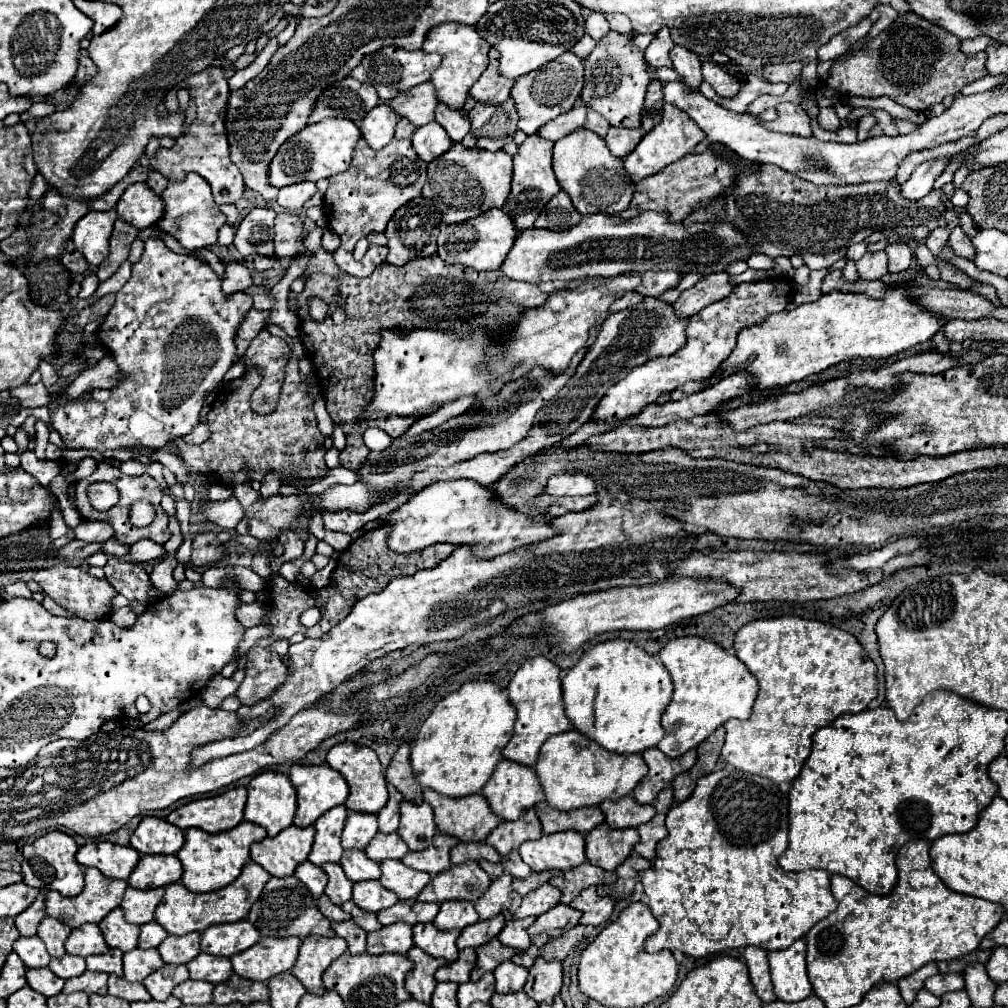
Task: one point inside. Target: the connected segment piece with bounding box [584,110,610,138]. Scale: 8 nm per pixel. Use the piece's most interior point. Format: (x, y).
(595, 122)

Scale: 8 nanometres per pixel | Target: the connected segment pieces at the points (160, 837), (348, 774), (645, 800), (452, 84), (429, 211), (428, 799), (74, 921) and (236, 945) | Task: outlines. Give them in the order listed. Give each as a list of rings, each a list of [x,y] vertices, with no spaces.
[[[144,816],[130,838],[130,846],[140,854],[174,854],[184,846],[184,830],[162,818]]]
[[[342,742],[342,744],[336,744],[336,746],[330,748],[326,760],[328,760],[328,766],[338,770],[346,778],[346,782],[350,786],[350,796],[346,800],[348,810],[378,814],[386,806],[386,802],[388,802],[386,778],[384,778],[380,760],[378,760],[378,756],[376,756],[376,752],[372,748],[360,746],[360,744],[354,744],[354,742]]]
[[[648,748],[646,752],[642,752],[642,758],[648,764],[648,774],[634,788],[632,796],[640,804],[652,804],[656,800],[658,792],[668,788],[678,774],[682,774],[694,766],[696,750],[690,750],[680,758],[668,758],[658,748]]]
[[[440,24],[426,36],[426,44],[422,48],[424,52],[438,52],[442,56],[442,64],[438,70],[432,74],[432,84],[436,88],[436,96],[440,102],[450,104],[452,108],[462,108],[470,88],[478,80],[478,76],[486,70],[488,64],[488,50],[490,44],[482,40],[476,32],[476,26],[466,26],[466,24]]]
[[[416,196],[414,200],[398,208],[398,212],[392,216],[384,232],[388,238],[388,250],[390,250],[386,260],[394,266],[404,266],[412,258],[426,258],[436,254],[436,238],[438,238],[440,222],[442,222],[440,212],[424,196]]]
[[[426,788],[424,802],[434,810],[438,832],[450,834],[460,842],[482,842],[500,824],[500,818],[490,810],[482,794],[454,800]]]
[[[86,868],[86,884],[84,884],[84,890],[78,896],[64,898],[54,890],[46,892],[46,914],[56,918],[56,920],[62,920],[70,928],[78,928],[80,924],[86,924],[86,922],[98,924],[110,910],[120,906],[126,886],[128,886],[126,880],[110,880],[110,878],[102,876],[102,872],[98,872],[96,868]]]
[[[238,920],[232,924],[216,924],[202,932],[202,952],[214,954],[214,956],[234,956],[250,946],[254,946],[260,940],[260,932],[248,922]]]

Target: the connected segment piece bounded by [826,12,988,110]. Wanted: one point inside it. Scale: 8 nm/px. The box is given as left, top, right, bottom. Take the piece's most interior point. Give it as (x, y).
(915, 62)

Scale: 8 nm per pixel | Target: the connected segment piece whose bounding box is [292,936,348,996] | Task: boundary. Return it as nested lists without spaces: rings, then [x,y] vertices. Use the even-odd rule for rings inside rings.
[[[308,936],[302,940],[298,960],[292,968],[292,974],[304,984],[304,988],[310,994],[322,996],[326,992],[322,984],[324,970],[338,960],[346,952],[348,944],[346,940],[334,936],[334,938],[322,938],[322,936]]]

